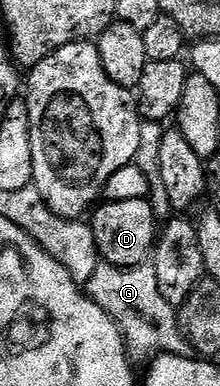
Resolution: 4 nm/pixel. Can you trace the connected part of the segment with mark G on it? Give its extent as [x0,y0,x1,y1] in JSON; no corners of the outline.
[87,262,191,365]

